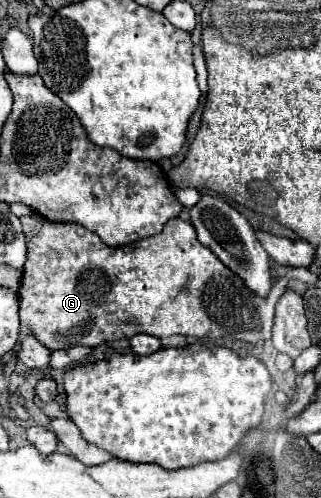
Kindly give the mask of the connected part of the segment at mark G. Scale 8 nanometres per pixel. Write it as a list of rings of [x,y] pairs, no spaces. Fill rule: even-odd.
[[[171,219],[165,223],[163,231],[159,235],[153,235],[153,237],[145,237],[145,239],[139,239],[137,243],[133,245],[127,245],[127,247],[117,247],[117,249],[111,249],[107,247],[103,241],[99,241],[99,237],[91,231],[87,231],[85,227],[77,225],[77,223],[53,223],[53,221],[43,221],[43,227],[41,231],[27,241],[27,261],[25,261],[25,267],[23,267],[23,281],[25,285],[21,285],[19,289],[19,303],[21,303],[21,309],[19,309],[19,315],[21,315],[21,339],[25,333],[33,333],[39,341],[43,341],[43,345],[47,345],[47,349],[69,349],[71,345],[87,345],[87,347],[93,347],[93,345],[99,345],[107,339],[129,339],[131,335],[135,333],[149,333],[149,335],[155,335],[155,337],[169,337],[169,335],[187,335],[187,337],[209,337],[209,339],[221,339],[225,335],[231,335],[239,341],[247,341],[251,345],[259,343],[261,339],[269,339],[271,337],[271,327],[273,327],[273,307],[275,303],[271,303],[273,299],[279,299],[281,297],[281,289],[277,285],[273,285],[273,289],[269,291],[271,295],[269,297],[259,297],[255,295],[249,287],[243,285],[243,281],[231,273],[231,269],[227,269],[207,247],[203,247],[197,237],[195,237],[195,229],[191,223],[183,221],[183,219]],[[101,297],[107,297],[107,301],[113,301],[109,303],[109,307],[103,307],[101,305]]]

